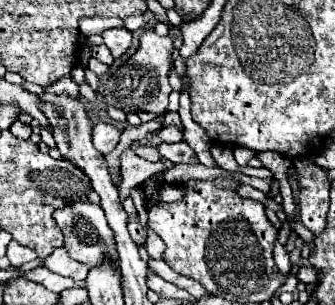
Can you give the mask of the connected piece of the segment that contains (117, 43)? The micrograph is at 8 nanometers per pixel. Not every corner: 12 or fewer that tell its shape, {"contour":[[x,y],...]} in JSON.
{"contour":[[106,29],[104,45],[120,59],[132,45],[126,29]]}

